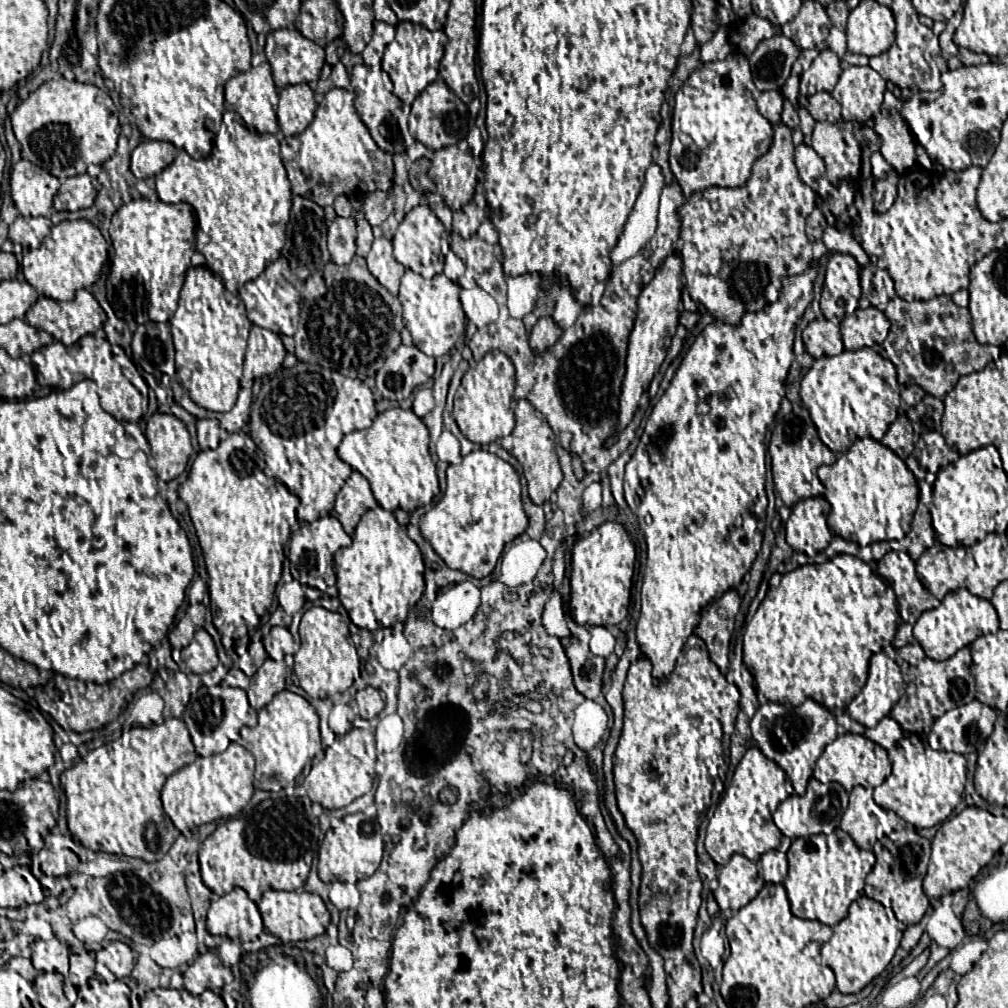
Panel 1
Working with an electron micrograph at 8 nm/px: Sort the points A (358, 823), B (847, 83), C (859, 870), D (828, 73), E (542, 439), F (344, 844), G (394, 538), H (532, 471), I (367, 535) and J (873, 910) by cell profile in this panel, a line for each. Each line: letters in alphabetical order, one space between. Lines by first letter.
A F
B
C
D
E H
G I
J

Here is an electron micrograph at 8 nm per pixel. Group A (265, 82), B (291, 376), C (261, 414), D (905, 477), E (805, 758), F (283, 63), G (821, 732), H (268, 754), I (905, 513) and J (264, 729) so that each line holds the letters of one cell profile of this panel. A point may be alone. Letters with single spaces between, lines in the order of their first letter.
A
B C
D I
E G
F
H J

